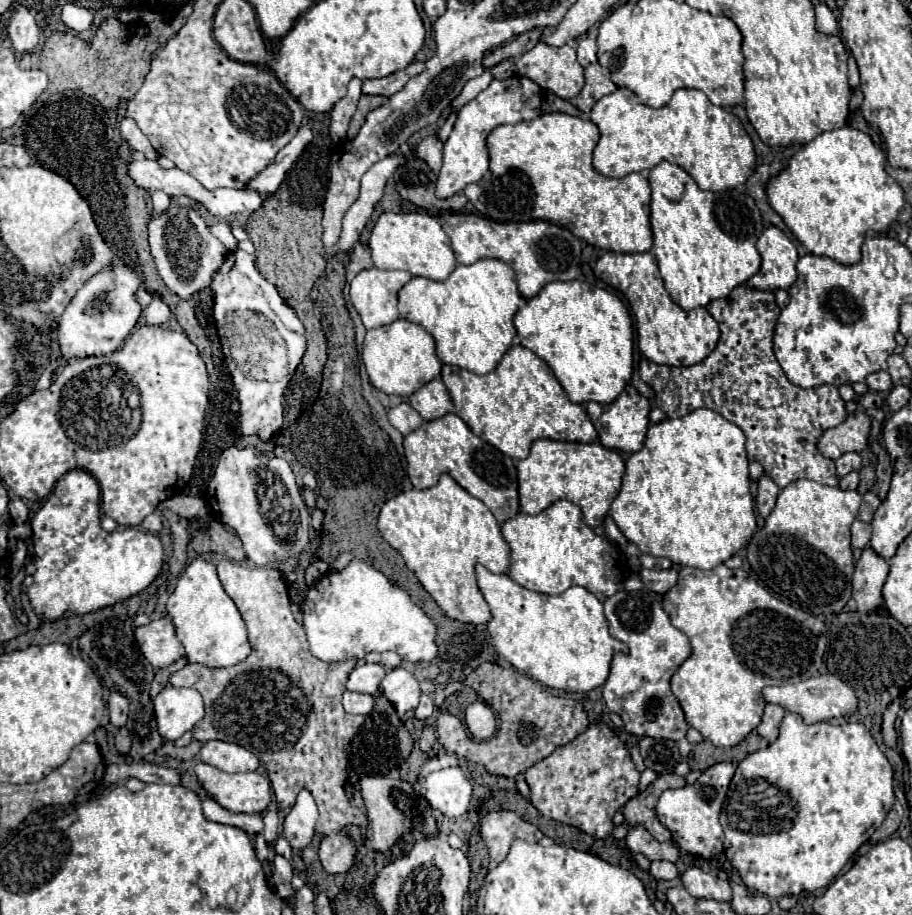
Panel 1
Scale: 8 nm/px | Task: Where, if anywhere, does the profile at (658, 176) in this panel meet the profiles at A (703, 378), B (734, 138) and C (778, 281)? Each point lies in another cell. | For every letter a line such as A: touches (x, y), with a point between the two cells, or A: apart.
A: touches (727, 295)
B: touches (690, 177)
C: touches (758, 253)

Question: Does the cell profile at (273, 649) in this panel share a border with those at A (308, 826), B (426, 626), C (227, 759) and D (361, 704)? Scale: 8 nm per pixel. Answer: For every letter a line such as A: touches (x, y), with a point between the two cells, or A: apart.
A: touches (315, 804)
B: touches (329, 663)
C: touches (238, 745)
D: touches (345, 709)

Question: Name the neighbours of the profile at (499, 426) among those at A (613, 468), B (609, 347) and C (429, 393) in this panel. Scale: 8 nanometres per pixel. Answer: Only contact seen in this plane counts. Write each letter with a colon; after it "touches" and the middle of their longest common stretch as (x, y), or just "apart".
A: touches (554, 439)
B: touches (552, 372)
C: touches (448, 393)

